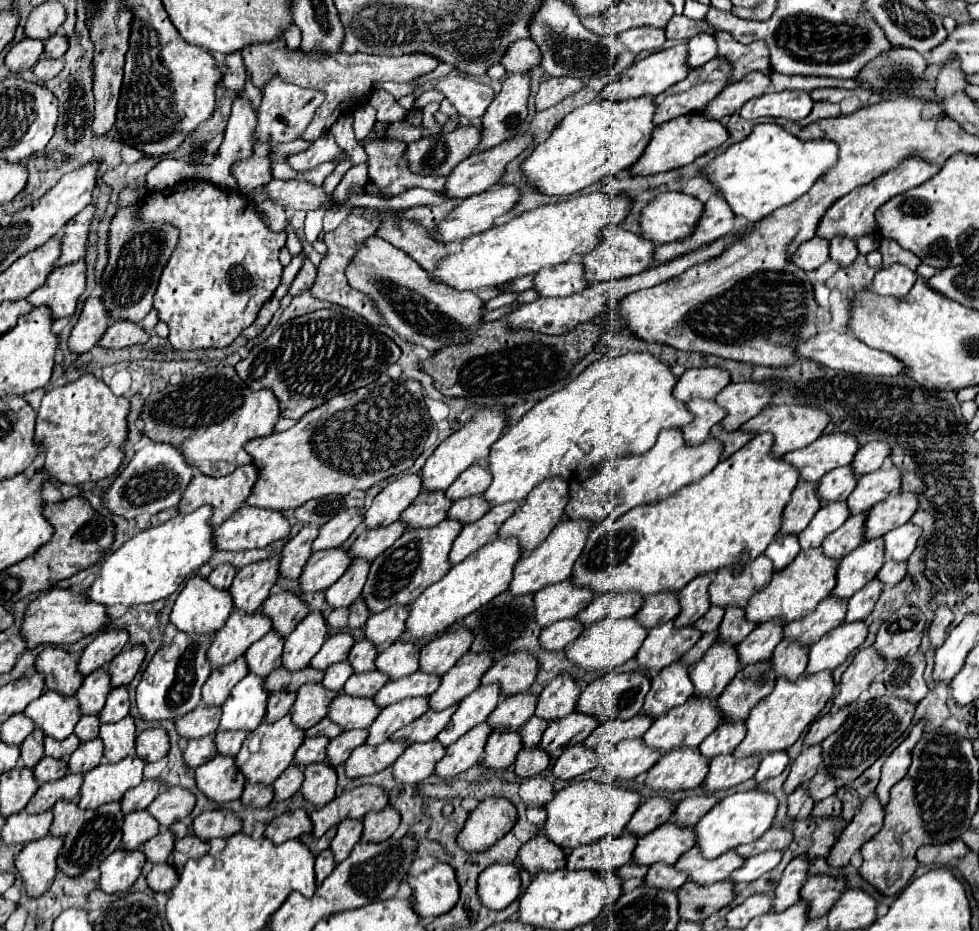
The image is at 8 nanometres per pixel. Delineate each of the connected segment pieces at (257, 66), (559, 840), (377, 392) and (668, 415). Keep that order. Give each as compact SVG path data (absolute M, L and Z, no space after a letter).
M279 37L277 41L271 41L269 45L249 45L249 49L243 49L243 63L247 71L253 77L253 83L261 89L273 73L277 73L281 79L297 83L301 87L315 87L325 91L325 103L317 109L313 121L309 123L303 139L315 141L319 139L335 121L335 115L343 113L345 107L351 103L351 99L365 95L371 91L371 87L379 81L395 81L395 83L411 83L427 73L431 73L441 61L437 57L429 57L427 53L405 53L397 57L387 55L367 55L367 53L317 53L317 59L313 55L307 55L303 49L287 49L285 37Z
M597 781L573 783L563 791L555 793L555 797L549 803L545 803L547 819L543 823L543 833L561 849L571 851L575 847L595 843L607 835L621 835L621 831L637 811L639 803L641 797L629 789L611 787Z
M381 375L377 381L361 389L335 395L321 407L303 415L295 427L245 443L245 451L253 457L253 463L259 467L259 479L253 487L253 493L247 499L247 505L289 511L297 509L309 499L327 495L347 495L353 489L365 491L377 485L381 479L405 473L421 455L431 431L433 421L427 413L425 397L421 395L421 383L403 379L395 381L387 375Z
M627 353L621 357L603 357L595 361L565 389L539 401L491 445L489 471L493 475L493 483L483 493L485 501L489 507L509 501L523 503L533 487L549 477L573 479L575 475L603 465L609 459L643 455L653 447L661 429L681 429L693 421L693 415L687 411L685 403L671 395L675 383L677 379L671 375L671 369L649 353Z

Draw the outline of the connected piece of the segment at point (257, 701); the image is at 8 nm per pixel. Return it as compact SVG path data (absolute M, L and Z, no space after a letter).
M249 673L233 687L229 699L225 701L219 729L251 733L263 721L265 707L267 693L263 691L263 679Z

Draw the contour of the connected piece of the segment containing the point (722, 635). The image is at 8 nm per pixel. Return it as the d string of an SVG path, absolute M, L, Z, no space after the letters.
M729 607L725 609L725 617L719 625L719 643L731 643L731 645L739 645L749 631L753 631L755 625L745 621L745 611L739 607Z

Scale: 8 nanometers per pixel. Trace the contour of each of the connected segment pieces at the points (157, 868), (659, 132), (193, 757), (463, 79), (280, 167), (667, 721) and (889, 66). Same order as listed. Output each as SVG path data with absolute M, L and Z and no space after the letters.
M163 863L153 865L151 873L147 875L147 885L155 893L169 893L177 885L177 879L177 871L169 863Z
M689 113L685 117L677 117L655 129L653 139L649 141L641 159L633 165L633 171L635 175L643 175L643 173L659 173L659 171L683 167L693 159L713 149L719 149L727 141L727 137L729 137L729 131L725 129L725 125L717 119L707 119L703 113Z
M209 735L209 737L201 737L201 739L191 739L185 753L183 753L183 761L185 761L185 767L189 769L197 769L199 765L203 765L205 761L211 761L211 757L217 753L215 751L215 745L213 745L213 737L215 735Z
M447 75L433 83L435 91L441 91L445 99L465 117L483 117L487 105L493 101L493 89L481 85L467 75Z
M275 163L275 167L273 167L273 177L277 177L277 179L293 179L297 175L299 173L287 163Z
M691 697L691 701L687 701L685 705L665 713L665 717L657 717L653 721L653 725L649 727L649 731L643 735L643 741L645 741L645 745L657 749L661 755L665 755L673 749L681 749L681 747L695 747L697 749L701 745L701 741L709 733L713 733L713 729L719 723L721 723L721 713L719 713L719 709L715 707L713 701Z
M893 45L889 53L881 53L881 57L875 57L865 65L855 81L887 99L895 99L915 89L915 83L921 81L925 69L927 59L921 53Z

